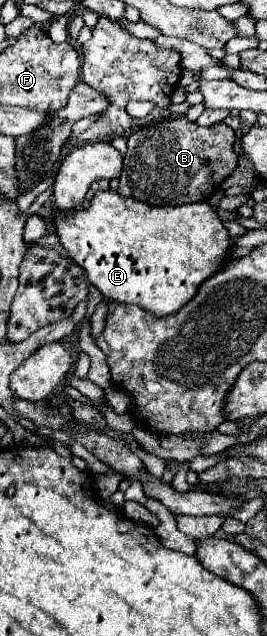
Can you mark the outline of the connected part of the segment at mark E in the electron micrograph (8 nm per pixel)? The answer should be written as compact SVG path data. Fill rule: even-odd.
M99 191L91 205L83 211L57 213L55 231L71 259L83 267L89 283L95 285L103 297L117 303L139 305L155 317L173 315L179 307L183 307L183 303L189 303L199 285L225 265L233 247L217 211L205 201L179 207L151 207L147 203L125 199L115 191Z

